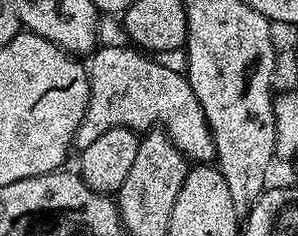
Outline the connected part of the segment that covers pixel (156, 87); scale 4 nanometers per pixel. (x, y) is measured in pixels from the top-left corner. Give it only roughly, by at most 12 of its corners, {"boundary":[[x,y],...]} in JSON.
{"boundary":[[131,45],[100,46],[76,148],[160,127],[188,160],[214,160],[186,74]]}

